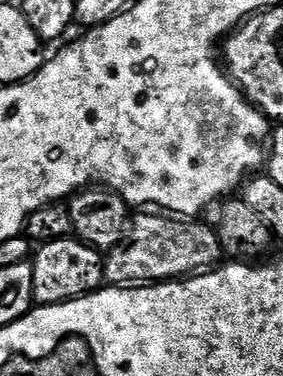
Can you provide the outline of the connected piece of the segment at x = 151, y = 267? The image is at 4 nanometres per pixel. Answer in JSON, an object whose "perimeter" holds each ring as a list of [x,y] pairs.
{"perimeter":[[[140,213],[131,220],[122,243],[107,252],[104,278],[112,285],[151,285],[161,281],[180,281],[215,268],[222,250],[217,232],[204,223],[168,213]]]}

